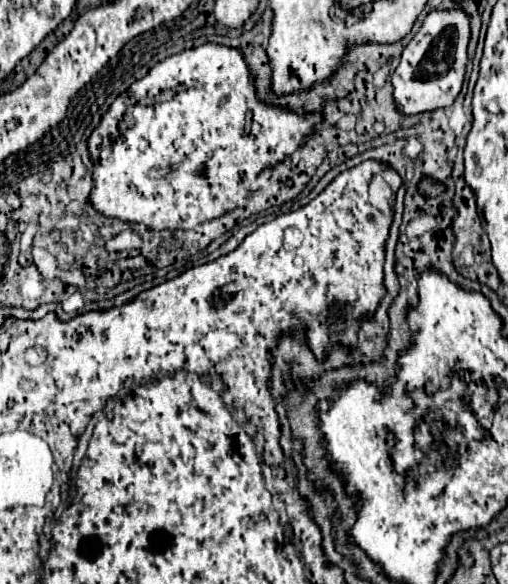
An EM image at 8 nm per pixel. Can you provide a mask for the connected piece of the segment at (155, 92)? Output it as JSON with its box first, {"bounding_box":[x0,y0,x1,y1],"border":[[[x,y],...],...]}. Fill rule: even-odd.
{"bounding_box":[89,43,321,231],"border":[[[205,43],[157,63],[141,81],[131,85],[129,101],[133,103],[131,111],[135,125],[123,135],[117,133],[113,143],[89,143],[97,167],[93,171],[95,187],[89,201],[103,215],[145,223],[151,231],[161,231],[165,227],[193,229],[193,225],[199,225],[205,219],[217,219],[225,211],[237,207],[241,193],[247,193],[241,187],[239,177],[243,179],[247,175],[249,181],[253,181],[255,173],[265,165],[293,157],[301,149],[303,139],[313,135],[313,125],[321,121],[315,113],[299,117],[257,101],[243,55],[237,49],[225,49],[219,43]],[[175,161],[183,161],[183,165],[171,175],[163,179],[153,179],[149,175],[153,167],[165,167]],[[167,183],[173,187],[171,195],[165,195]]]}

